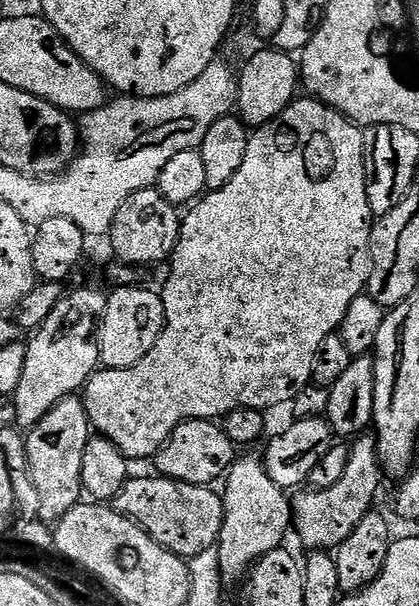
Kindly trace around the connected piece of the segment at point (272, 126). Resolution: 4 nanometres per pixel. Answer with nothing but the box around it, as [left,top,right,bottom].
[81,98,373,461]

